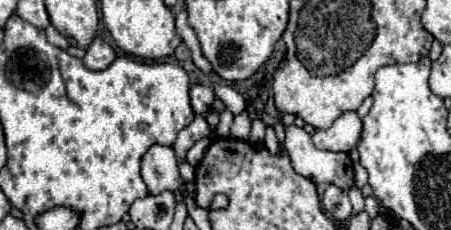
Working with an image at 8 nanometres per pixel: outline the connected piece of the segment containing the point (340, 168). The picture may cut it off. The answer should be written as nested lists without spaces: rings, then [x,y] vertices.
[[[288,125],[284,149],[290,155],[292,167],[298,175],[314,183],[332,183],[348,191],[354,185],[354,171],[348,153],[318,151],[312,135],[304,127]]]

